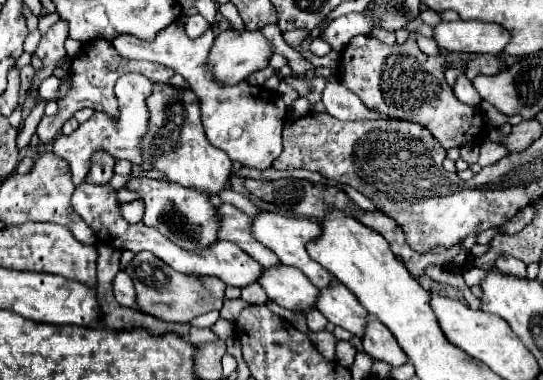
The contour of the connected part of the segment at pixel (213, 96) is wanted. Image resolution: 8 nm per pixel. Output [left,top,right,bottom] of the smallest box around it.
[110,21,288,171]

